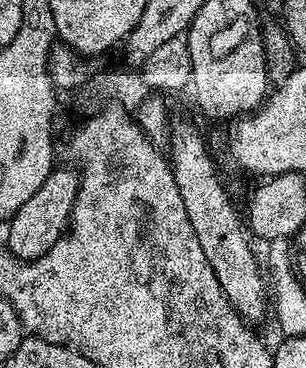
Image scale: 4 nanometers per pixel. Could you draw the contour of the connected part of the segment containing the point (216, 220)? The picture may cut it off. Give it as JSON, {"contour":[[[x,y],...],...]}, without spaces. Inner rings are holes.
{"contour":[[[189,120],[176,124],[177,121],[167,132],[167,159],[175,174],[175,186],[179,186],[187,218],[191,218],[191,230],[195,230],[195,238],[199,238],[199,246],[211,270],[215,270],[215,278],[219,278],[219,286],[223,286],[223,294],[227,294],[231,306],[235,306],[242,320],[257,326],[265,316],[267,280],[249,245],[251,236],[243,223],[242,213],[241,216],[237,213],[224,182],[217,177],[217,164],[201,138],[200,130]]]}

